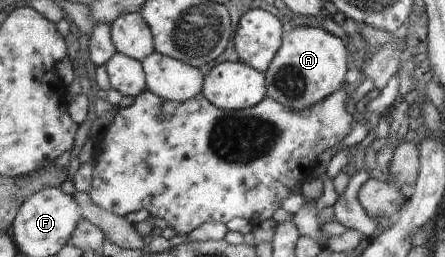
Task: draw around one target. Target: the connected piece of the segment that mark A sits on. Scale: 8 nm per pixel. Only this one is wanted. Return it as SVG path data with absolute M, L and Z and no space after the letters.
M313 26L294 27L282 35L282 44L264 73L267 96L292 112L305 112L345 83L349 52L335 34Z

